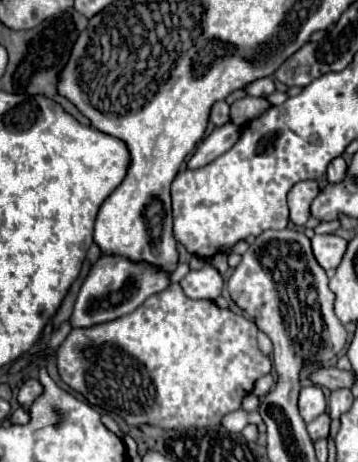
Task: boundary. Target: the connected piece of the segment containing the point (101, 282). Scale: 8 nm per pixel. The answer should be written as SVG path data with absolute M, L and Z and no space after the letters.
M99 257L99 261L89 271L85 283L81 285L81 291L75 301L73 315L69 319L71 327L93 327L99 323L107 323L113 319L119 319L131 311L135 311L147 297L153 293L159 293L167 289L169 277L159 271L157 267L151 267L149 263L131 263L123 257Z

